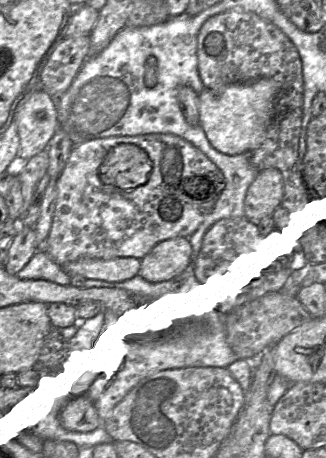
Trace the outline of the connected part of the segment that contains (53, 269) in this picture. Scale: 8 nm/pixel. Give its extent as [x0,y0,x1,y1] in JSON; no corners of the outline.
[16,248,72,286]

